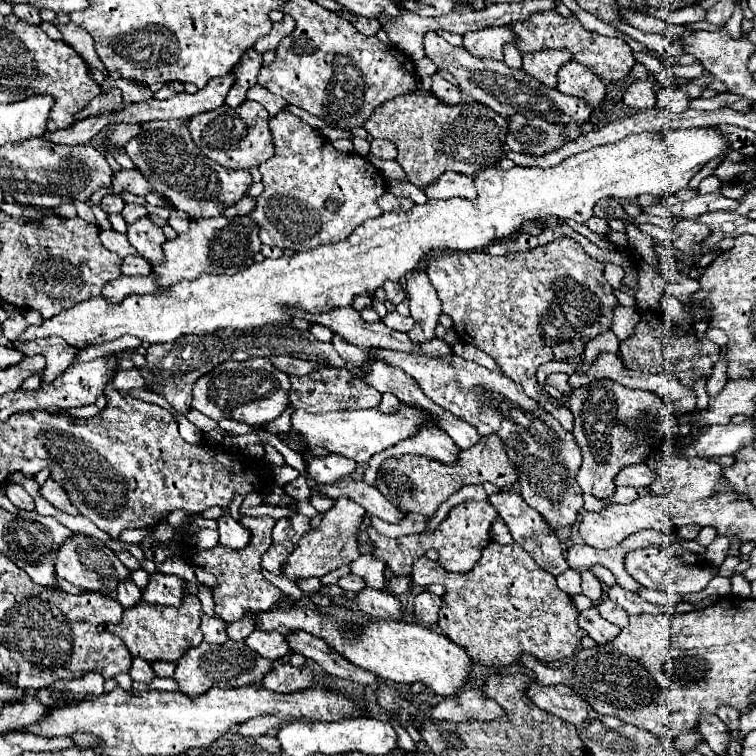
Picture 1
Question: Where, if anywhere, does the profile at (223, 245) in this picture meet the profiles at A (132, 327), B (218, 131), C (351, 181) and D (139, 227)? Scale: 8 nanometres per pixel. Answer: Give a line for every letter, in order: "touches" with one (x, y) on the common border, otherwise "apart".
A: touches (211, 273)
B: apart
C: touches (258, 226)
D: touches (163, 254)

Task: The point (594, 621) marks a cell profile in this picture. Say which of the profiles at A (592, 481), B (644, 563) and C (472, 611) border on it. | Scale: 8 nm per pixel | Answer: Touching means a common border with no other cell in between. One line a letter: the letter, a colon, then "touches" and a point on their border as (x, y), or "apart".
A: apart
B: apart
C: touches (578, 623)

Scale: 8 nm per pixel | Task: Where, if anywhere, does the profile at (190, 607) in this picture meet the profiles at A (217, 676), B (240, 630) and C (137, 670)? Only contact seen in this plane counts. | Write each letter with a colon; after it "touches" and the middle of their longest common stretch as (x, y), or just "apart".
A: touches (187, 650)
B: apart
C: touches (143, 659)

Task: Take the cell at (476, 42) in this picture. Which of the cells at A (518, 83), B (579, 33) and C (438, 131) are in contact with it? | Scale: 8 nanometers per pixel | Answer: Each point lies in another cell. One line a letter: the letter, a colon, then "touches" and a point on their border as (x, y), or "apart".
A: touches (480, 57)
B: touches (513, 33)
C: apart

